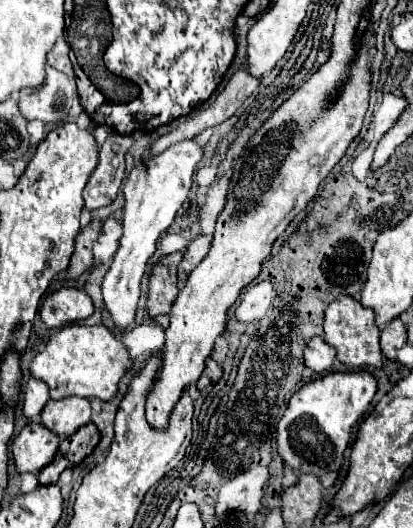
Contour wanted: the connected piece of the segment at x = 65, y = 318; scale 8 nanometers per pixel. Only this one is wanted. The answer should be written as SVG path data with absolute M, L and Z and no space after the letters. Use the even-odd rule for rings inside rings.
M62 287L50 293L40 309L40 317L50 329L84 321L92 313L94 313L92 299L84 291L78 291L74 287Z

